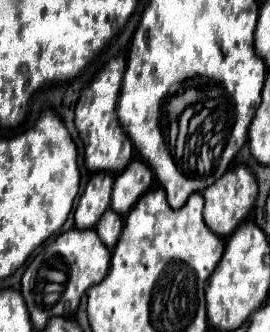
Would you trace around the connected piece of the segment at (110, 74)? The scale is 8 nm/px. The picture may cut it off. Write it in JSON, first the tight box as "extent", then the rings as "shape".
{"extent":[74,56,133,174],"shape":[[[121,56],[107,62],[107,66],[97,74],[91,84],[83,90],[74,111],[74,124],[83,140],[85,166],[91,172],[111,172],[119,174],[133,160],[133,144],[117,120],[117,96],[121,90],[121,76],[125,72],[125,60]]]}

